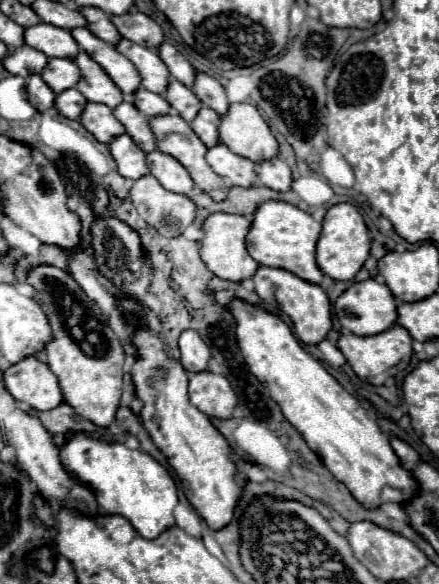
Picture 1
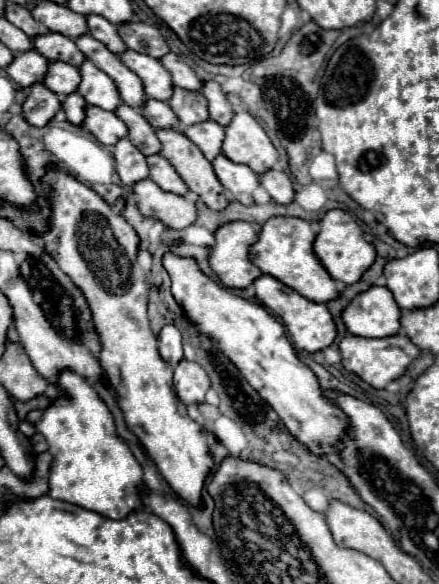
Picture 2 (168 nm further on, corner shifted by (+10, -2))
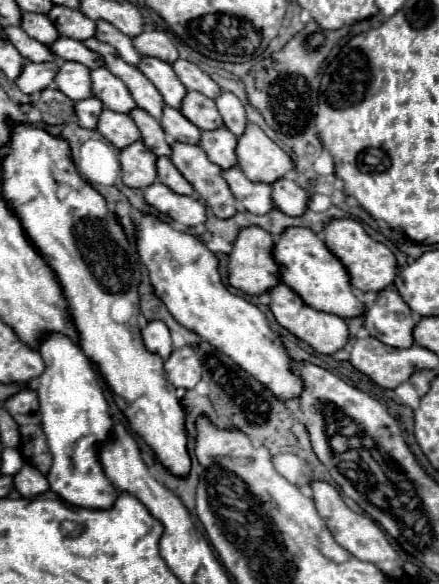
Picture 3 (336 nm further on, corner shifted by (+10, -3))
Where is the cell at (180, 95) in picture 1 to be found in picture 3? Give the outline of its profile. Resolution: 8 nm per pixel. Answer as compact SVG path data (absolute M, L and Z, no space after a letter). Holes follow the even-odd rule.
M189 91L183 99L183 105L179 109L193 125L197 125L203 131L211 131L211 129L219 129L223 125L223 119L217 111L217 105L213 99L197 93L197 91Z

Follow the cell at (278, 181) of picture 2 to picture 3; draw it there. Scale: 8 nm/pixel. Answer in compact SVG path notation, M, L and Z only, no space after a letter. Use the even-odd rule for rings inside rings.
M279 179L271 185L271 189L273 189L273 203L277 209L285 211L291 217L299 217L305 213L309 193L303 187L299 187L295 181Z

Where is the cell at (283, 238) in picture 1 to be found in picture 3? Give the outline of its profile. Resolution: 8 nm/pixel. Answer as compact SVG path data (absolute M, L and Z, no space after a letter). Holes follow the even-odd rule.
M289 227L277 239L273 257L281 269L281 281L293 287L293 291L297 291L297 295L301 295L301 299L305 299L305 303L309 303L313 309L333 313L343 319L353 319L363 315L365 303L357 293L353 293L351 277L345 265L307 227Z

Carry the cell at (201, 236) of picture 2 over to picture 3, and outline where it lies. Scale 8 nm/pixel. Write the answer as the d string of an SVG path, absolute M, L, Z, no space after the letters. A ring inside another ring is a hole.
M213 235L211 239L207 239L207 247L213 251L213 253L229 253L233 249L233 245L217 235Z

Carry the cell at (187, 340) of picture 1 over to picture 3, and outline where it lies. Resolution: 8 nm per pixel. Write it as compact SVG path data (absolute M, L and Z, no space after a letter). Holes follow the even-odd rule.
M149 321L143 329L141 329L141 337L143 343L149 351L161 355L163 359L169 357L169 351L173 351L171 345L171 337L169 337L169 329L163 321Z

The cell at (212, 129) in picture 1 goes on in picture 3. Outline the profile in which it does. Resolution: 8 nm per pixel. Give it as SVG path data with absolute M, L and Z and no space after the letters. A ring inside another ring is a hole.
M213 129L213 131L205 131L201 135L201 149L207 153L209 161L213 161L215 165L219 165L221 169L233 169L237 167L237 155L235 155L235 147L237 147L237 137L227 129Z

